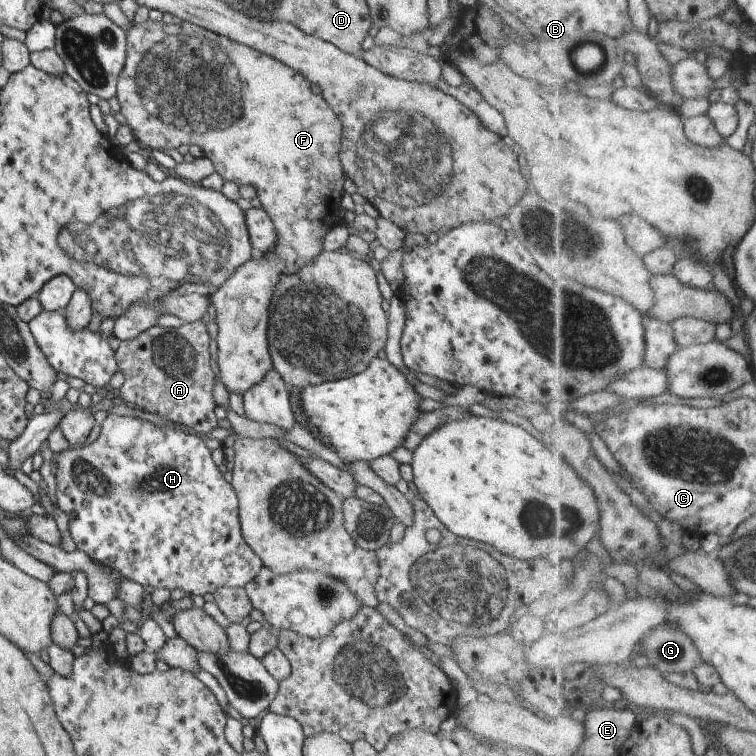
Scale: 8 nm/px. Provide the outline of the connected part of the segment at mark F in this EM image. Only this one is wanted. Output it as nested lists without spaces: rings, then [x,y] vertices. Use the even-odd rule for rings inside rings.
[[[146,20],[141,24],[132,22],[131,28],[125,31],[125,44],[127,44],[127,52],[125,52],[125,62],[121,68],[121,74],[117,78],[115,84],[115,98],[120,107],[120,113],[127,121],[127,126],[133,132],[133,138],[142,148],[142,151],[148,150],[169,150],[177,149],[180,145],[195,145],[201,149],[203,157],[207,158],[213,164],[213,172],[219,176],[224,182],[233,182],[237,187],[240,185],[249,185],[255,189],[255,195],[261,203],[261,209],[265,210],[269,221],[272,223],[275,234],[277,234],[277,242],[271,250],[267,250],[265,254],[254,255],[247,263],[237,266],[233,270],[233,274],[219,286],[210,296],[211,304],[215,309],[215,322],[217,325],[217,336],[215,337],[215,346],[217,347],[217,372],[216,378],[223,384],[228,393],[243,394],[251,386],[255,386],[257,382],[263,379],[263,376],[272,369],[272,362],[267,346],[267,308],[269,308],[269,300],[271,300],[271,292],[273,286],[277,284],[277,280],[281,278],[281,274],[293,274],[299,268],[307,266],[313,262],[313,258],[322,252],[321,240],[325,236],[325,232],[331,228],[336,222],[342,220],[342,211],[339,209],[339,202],[343,191],[343,182],[345,177],[339,166],[339,136],[341,136],[341,122],[335,116],[335,112],[331,112],[331,108],[327,106],[327,102],[323,100],[321,94],[313,94],[311,92],[311,84],[307,78],[304,78],[296,72],[278,62],[275,58],[259,53],[254,49],[232,42],[223,36],[217,35],[212,31],[197,27],[188,21],[175,20],[170,25],[163,22],[151,22]]]

